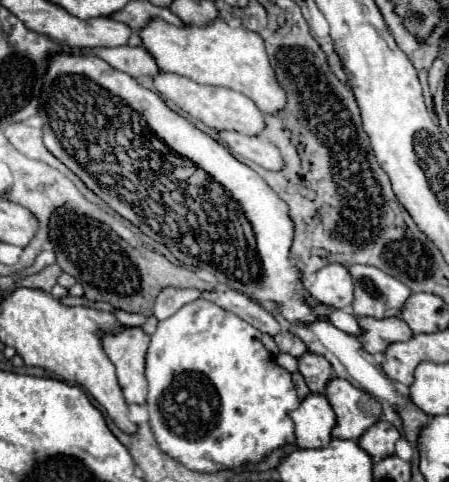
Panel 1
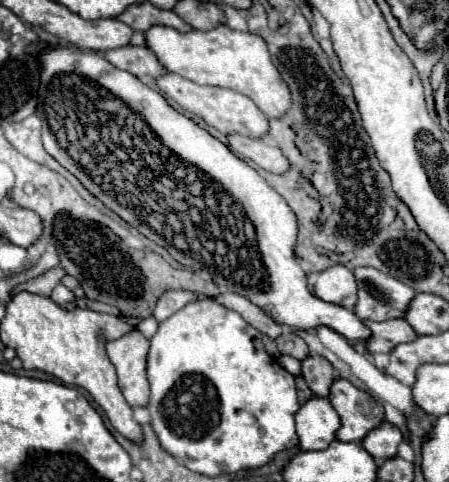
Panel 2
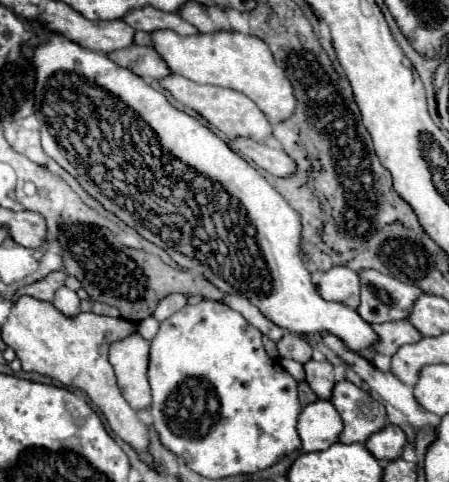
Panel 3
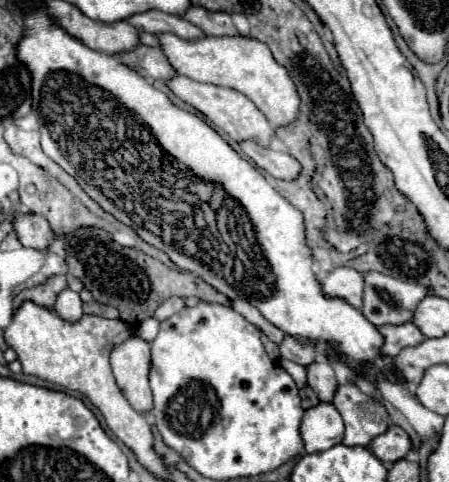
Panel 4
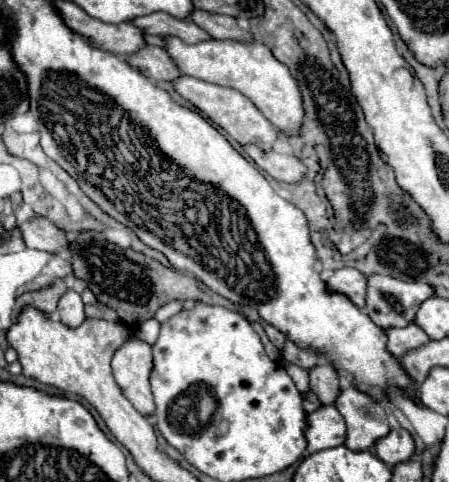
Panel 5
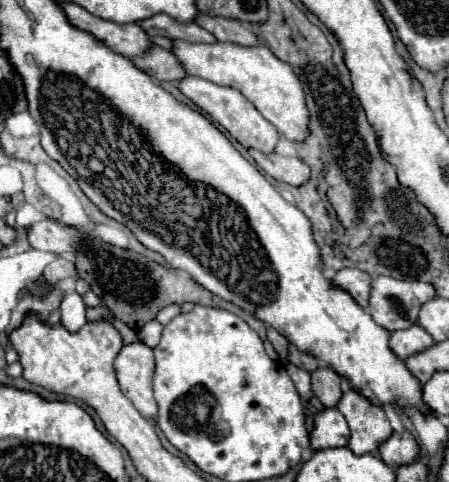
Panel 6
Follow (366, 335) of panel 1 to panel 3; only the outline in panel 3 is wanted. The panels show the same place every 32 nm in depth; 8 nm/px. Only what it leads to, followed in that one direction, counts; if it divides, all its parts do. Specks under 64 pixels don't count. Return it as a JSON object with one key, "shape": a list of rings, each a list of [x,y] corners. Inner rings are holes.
{"shape":[[[394,320],[388,324],[372,324],[378,340],[372,344],[373,364],[382,372],[390,369],[392,354],[402,344],[412,344],[420,340],[420,332],[408,320]]]}

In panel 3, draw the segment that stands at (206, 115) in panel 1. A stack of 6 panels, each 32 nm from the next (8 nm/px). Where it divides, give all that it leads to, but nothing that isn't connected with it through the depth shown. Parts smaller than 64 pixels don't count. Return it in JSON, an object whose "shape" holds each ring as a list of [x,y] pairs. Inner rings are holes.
{"shape":[[[180,74],[166,76],[164,80],[160,80],[160,86],[164,90],[168,90],[174,100],[178,100],[182,106],[194,110],[196,114],[200,114],[208,124],[216,126],[228,138],[244,136],[244,138],[252,138],[252,140],[264,142],[270,136],[270,132],[272,132],[270,122],[264,116],[264,112],[248,96],[244,96],[244,94],[240,94],[236,90],[220,88],[220,86],[202,86],[202,84],[196,84],[196,82],[188,80],[188,78],[180,76]]]}

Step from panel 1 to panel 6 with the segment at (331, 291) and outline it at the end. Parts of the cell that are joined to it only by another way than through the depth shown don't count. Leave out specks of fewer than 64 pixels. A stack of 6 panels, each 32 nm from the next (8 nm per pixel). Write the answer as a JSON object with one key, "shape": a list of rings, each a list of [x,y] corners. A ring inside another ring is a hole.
{"shape":[[[342,268],[332,278],[330,284],[336,288],[344,288],[356,304],[368,308],[368,294],[370,294],[370,276],[358,268]]]}

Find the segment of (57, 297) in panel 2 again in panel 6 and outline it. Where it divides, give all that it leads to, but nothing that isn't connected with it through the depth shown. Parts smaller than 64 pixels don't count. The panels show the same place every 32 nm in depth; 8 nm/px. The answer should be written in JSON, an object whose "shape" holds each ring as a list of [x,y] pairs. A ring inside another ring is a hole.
{"shape":[[[76,292],[66,294],[60,302],[60,308],[58,308],[58,316],[60,316],[62,326],[70,332],[76,332],[78,328],[82,328],[86,324],[84,310],[86,310],[86,306],[84,306],[80,294],[76,294]]]}

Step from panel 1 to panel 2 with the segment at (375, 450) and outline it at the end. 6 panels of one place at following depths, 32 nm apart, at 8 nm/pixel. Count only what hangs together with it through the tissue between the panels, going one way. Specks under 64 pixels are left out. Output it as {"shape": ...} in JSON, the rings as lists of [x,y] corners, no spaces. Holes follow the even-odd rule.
{"shape":[[[384,422],[380,424],[380,428],[372,428],[372,432],[368,432],[368,436],[364,436],[362,446],[366,452],[372,454],[372,458],[376,462],[384,462],[392,456],[396,456],[396,446],[402,440],[402,432],[390,424]]]}

